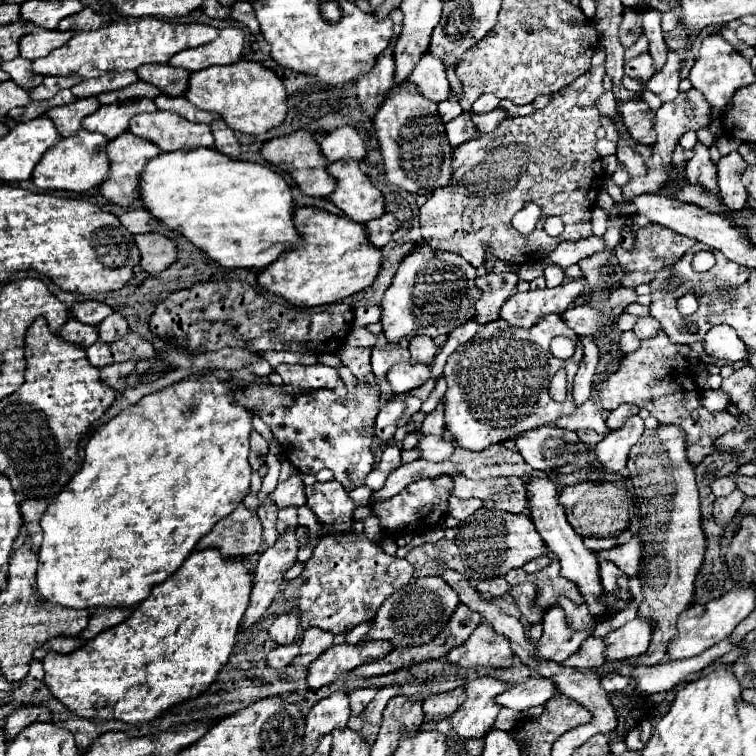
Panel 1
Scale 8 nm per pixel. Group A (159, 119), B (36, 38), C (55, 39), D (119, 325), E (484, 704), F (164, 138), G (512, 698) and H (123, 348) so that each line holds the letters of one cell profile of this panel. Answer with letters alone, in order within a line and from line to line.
A F
B C
D
E
G
H

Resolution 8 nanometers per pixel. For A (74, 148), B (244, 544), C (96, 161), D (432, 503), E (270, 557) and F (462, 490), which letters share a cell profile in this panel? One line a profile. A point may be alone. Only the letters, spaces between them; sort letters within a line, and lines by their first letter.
A C
B
D
E
F

